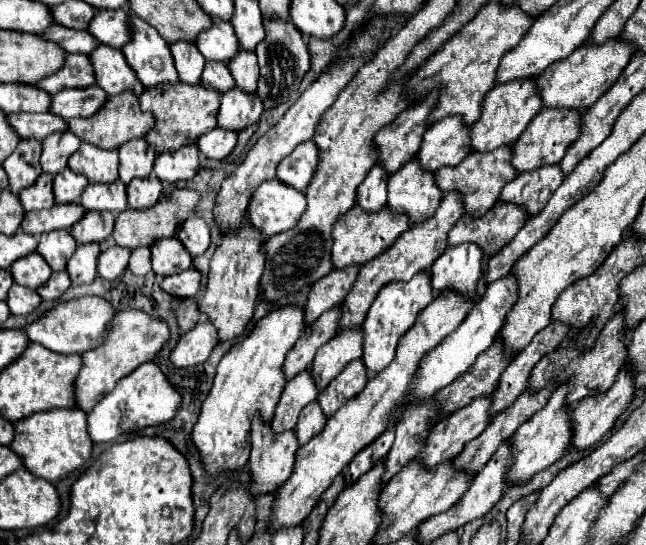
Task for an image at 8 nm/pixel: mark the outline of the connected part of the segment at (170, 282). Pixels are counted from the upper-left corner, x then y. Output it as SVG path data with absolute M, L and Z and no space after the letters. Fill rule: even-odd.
M190 268L182 274L174 274L174 276L166 276L164 282L160 284L162 290L166 290L172 296L178 298L192 298L198 294L200 290L200 282L202 282L202 274L196 268Z

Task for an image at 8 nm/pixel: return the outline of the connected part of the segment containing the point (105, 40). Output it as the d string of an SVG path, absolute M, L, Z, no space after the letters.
M124 8L118 10L98 10L94 20L88 26L90 34L94 34L102 44L112 48L122 48L132 40L130 30L130 14Z

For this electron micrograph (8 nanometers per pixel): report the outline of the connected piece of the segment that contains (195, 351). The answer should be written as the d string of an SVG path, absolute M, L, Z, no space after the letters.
M202 320L180 338L174 352L170 354L170 360L178 368L202 364L208 360L216 344L218 344L218 330L210 320Z

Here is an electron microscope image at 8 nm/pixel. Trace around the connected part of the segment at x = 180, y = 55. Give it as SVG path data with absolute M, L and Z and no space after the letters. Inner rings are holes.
M176 42L170 46L170 50L174 56L174 64L180 74L180 80L188 86L198 86L202 80L204 64L206 64L198 48L192 42Z

